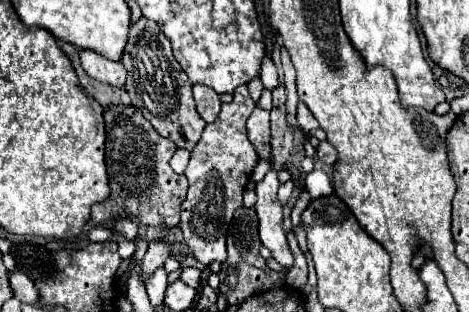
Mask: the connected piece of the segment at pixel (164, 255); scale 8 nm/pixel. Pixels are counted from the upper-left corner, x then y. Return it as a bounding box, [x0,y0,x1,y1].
[140,241,170,283]

